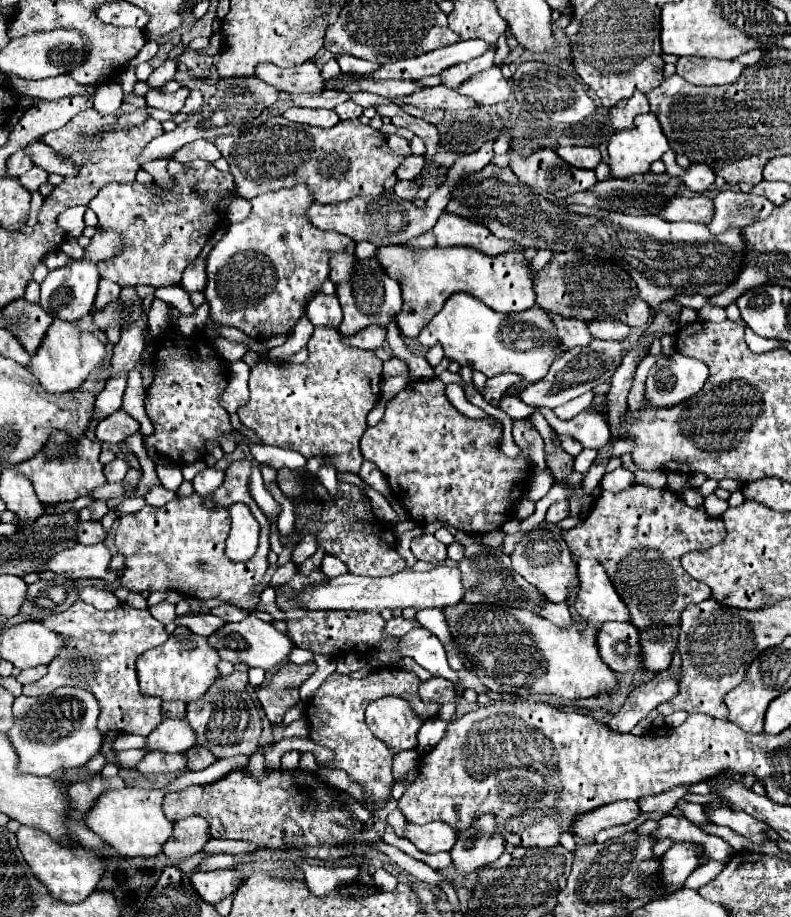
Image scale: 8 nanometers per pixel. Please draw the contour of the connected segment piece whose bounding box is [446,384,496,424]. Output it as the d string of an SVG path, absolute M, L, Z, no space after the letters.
M458 384L446 386L446 398L448 398L464 416L468 416L468 418L486 418L490 424L496 424L496 420L490 420L490 416L488 416L484 410L476 408L474 404L470 404L470 402L466 400L462 386L458 386Z

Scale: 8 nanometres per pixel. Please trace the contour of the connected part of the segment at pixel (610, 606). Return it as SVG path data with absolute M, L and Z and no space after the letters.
M584 558L578 560L580 590L574 600L576 612L590 624L600 626L602 622L630 622L630 612L622 598L616 594L606 570L600 562Z

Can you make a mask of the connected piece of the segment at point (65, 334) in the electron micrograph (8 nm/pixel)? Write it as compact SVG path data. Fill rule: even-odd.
M54 318L40 348L36 350L36 354L30 356L28 368L38 378L38 382L46 392L62 394L76 390L88 378L88 374L100 366L104 356L106 356L104 344L92 332L78 332L76 324Z

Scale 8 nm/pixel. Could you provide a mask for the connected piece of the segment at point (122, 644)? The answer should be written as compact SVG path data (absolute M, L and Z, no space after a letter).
M76 600L66 612L44 618L42 624L60 634L64 638L64 646L70 650L60 650L54 662L48 664L48 674L38 682L24 686L26 696L52 694L62 686L90 690L102 706L102 714L98 718L98 730L102 730L102 734L120 730L148 736L162 722L162 700L140 694L136 678L138 656L168 640L164 624L152 618L150 610L136 610L128 604L120 604L112 612L102 612L82 600Z

